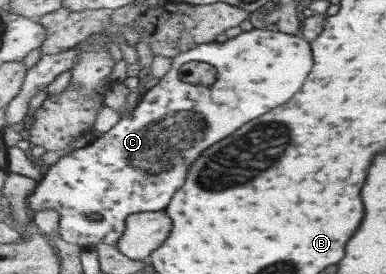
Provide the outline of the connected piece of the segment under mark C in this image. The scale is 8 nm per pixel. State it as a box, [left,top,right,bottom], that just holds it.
[27,28,313,251]

